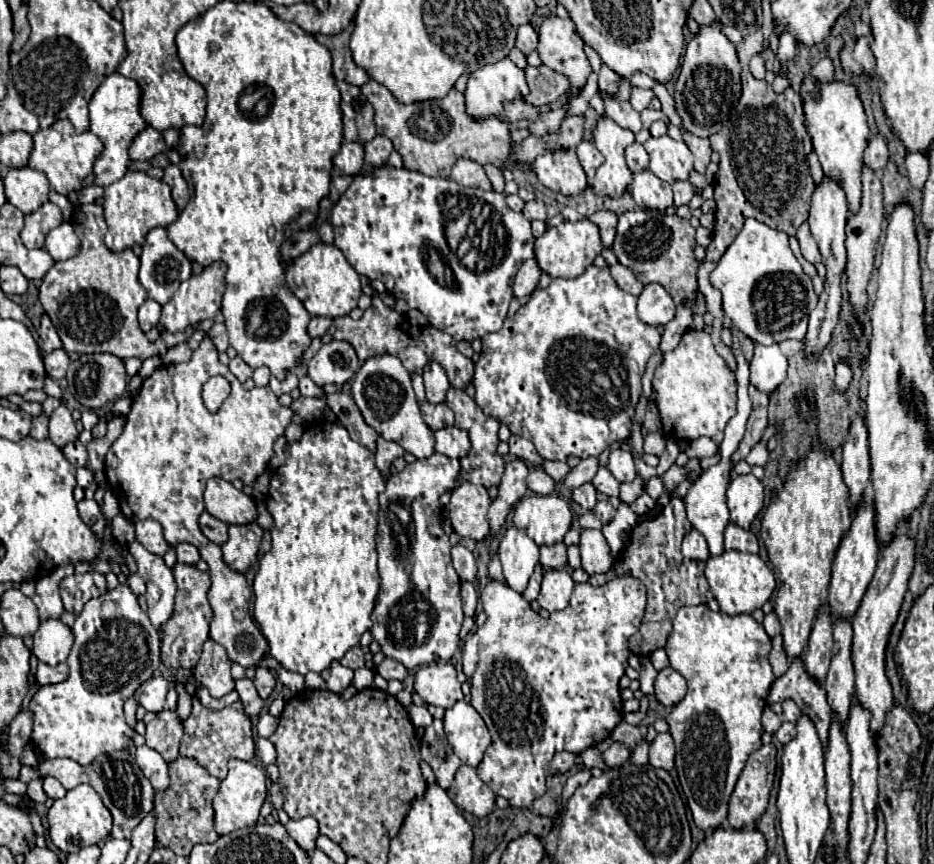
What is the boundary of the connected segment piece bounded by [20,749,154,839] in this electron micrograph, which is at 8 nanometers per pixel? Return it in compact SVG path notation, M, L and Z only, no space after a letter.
M124 749L124 751L114 751L110 755L96 757L90 765L78 765L76 761L70 759L46 759L38 765L38 769L30 769L22 765L20 769L20 781L28 783L34 777L40 775L52 775L56 777L66 789L74 789L80 783L88 783L94 787L94 791L100 795L104 805L110 809L114 817L114 827L112 827L112 837L116 839L130 839L132 829L146 817L146 813L154 807L154 789L150 781L144 777L144 773L138 769L134 763L134 757Z

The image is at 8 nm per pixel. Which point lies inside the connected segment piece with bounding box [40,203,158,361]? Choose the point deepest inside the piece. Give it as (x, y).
(92, 299)

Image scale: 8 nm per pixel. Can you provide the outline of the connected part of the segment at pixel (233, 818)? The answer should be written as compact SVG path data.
M230 759L228 761L228 775L220 783L220 791L214 797L212 809L214 809L214 829L218 835L232 833L236 829L244 829L250 825L256 825L260 807L266 799L266 773L258 769L250 761L240 761L240 759Z

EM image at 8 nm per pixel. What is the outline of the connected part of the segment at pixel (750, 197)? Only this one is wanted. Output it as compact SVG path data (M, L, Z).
M758 29L758 33L750 33L750 37L744 37L742 45L738 45L738 57L742 63L742 97L736 109L738 115L728 127L710 137L712 149L720 155L720 171L714 183L716 223L704 257L704 261L712 263L720 261L748 217L794 237L810 211L814 183L806 155L810 153L812 141L802 125L802 101L790 87L778 95L766 81L752 77L748 63L760 51L762 31Z

